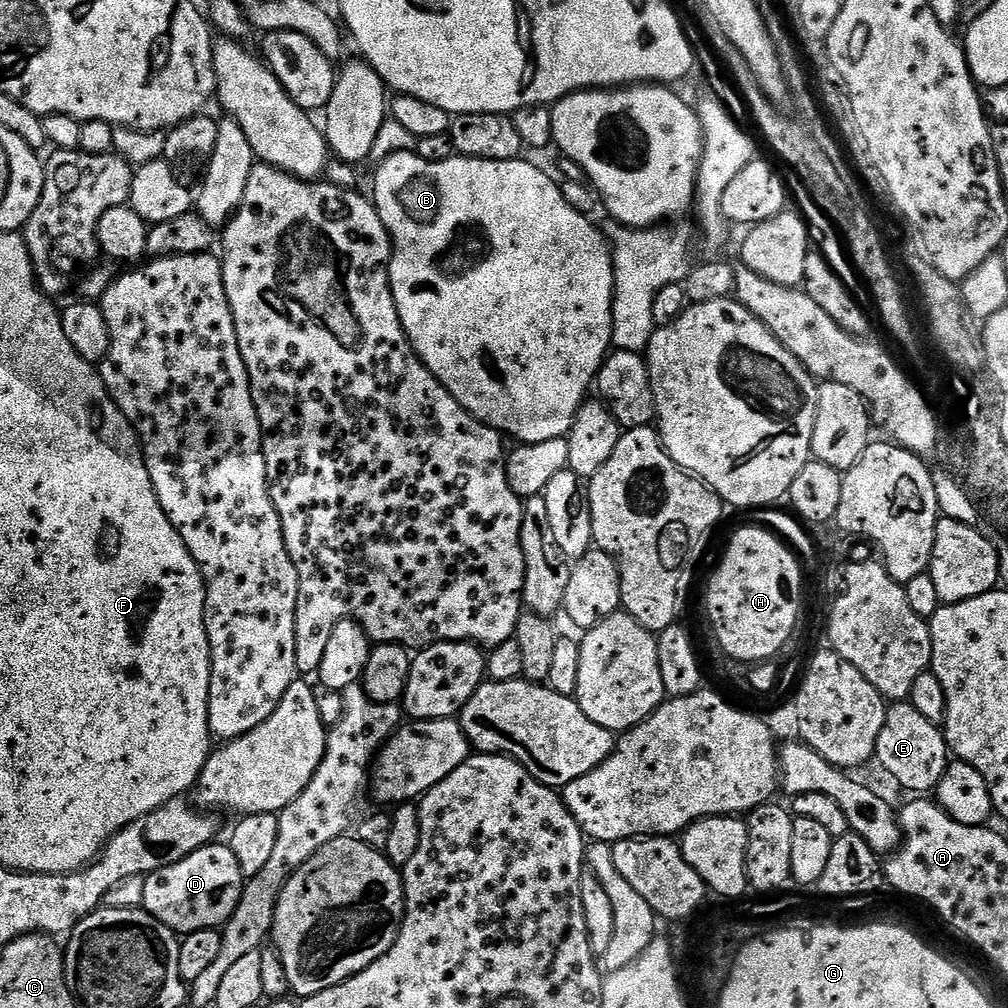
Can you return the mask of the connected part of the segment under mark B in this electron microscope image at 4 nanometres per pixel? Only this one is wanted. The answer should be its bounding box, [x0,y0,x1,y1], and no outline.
[374,151,616,444]

